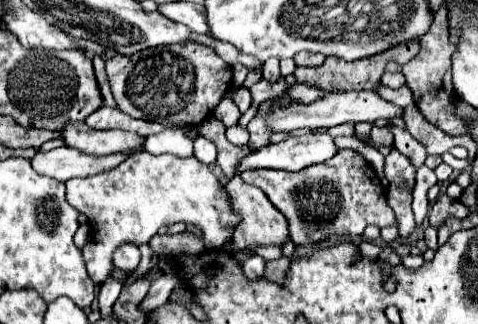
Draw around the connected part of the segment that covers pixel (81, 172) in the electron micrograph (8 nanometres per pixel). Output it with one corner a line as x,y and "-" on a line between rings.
60,146
50,152
38,150
36,156
30,160
30,164
38,174
66,182
76,176
92,176
92,174
98,174
104,170
112,170
124,158
126,158
126,154
110,154
110,156
96,158
96,156
82,154
74,148

